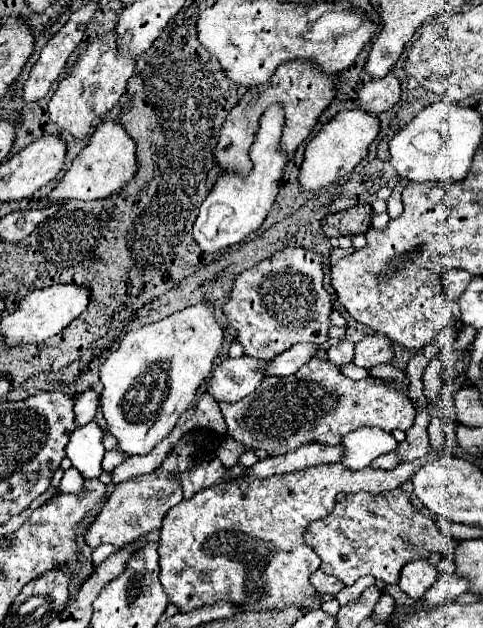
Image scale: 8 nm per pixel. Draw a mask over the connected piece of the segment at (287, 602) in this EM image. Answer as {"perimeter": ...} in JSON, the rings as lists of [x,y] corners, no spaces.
{"perimeter":[[[443,380],[439,393],[439,398],[442,399],[432,400],[432,402],[430,402],[430,416],[432,416],[432,420],[430,420],[430,426],[428,426],[428,436],[430,436],[430,442],[432,442],[432,448],[434,448],[434,450],[432,450],[428,456],[422,456],[422,458],[418,458],[418,460],[400,462],[400,464],[398,464],[396,468],[392,468],[392,470],[372,470],[372,468],[364,468],[364,470],[360,470],[360,472],[348,472],[342,464],[318,464],[318,466],[312,466],[312,468],[304,468],[304,470],[300,470],[300,472],[276,474],[276,476],[270,476],[270,478],[264,478],[264,480],[230,480],[230,482],[222,482],[222,484],[218,484],[218,486],[212,486],[212,488],[206,488],[206,490],[198,492],[192,500],[182,500],[178,506],[174,506],[174,508],[164,516],[164,520],[162,520],[162,530],[160,530],[160,532],[162,532],[162,534],[160,534],[160,546],[158,546],[158,554],[160,554],[160,582],[162,582],[164,592],[168,594],[170,602],[172,602],[174,606],[178,606],[180,612],[192,612],[192,610],[196,610],[196,608],[202,608],[204,604],[216,604],[216,602],[220,602],[220,600],[228,600],[230,604],[242,608],[244,612],[284,610],[284,608],[288,608],[288,606],[296,606],[296,608],[302,610],[302,612],[310,612],[310,610],[320,608],[324,600],[320,598],[318,590],[316,590],[316,588],[312,586],[312,582],[310,582],[312,574],[320,568],[320,556],[316,556],[316,552],[312,550],[312,546],[308,546],[306,540],[304,540],[304,534],[306,534],[308,526],[310,526],[312,522],[316,522],[316,520],[328,516],[328,514],[334,510],[334,506],[336,506],[336,496],[338,496],[340,492],[360,492],[360,490],[364,490],[364,492],[370,492],[370,494],[380,494],[380,492],[388,492],[388,490],[400,488],[404,482],[408,482],[408,480],[412,478],[412,474],[414,474],[420,466],[424,466],[426,462],[432,462],[432,460],[440,458],[442,452],[444,452],[444,450],[442,450],[442,448],[444,448],[444,434],[442,434],[442,420],[436,416],[436,412],[438,412],[436,406],[453,406],[453,397],[456,391],[457,387],[453,382]]]}

